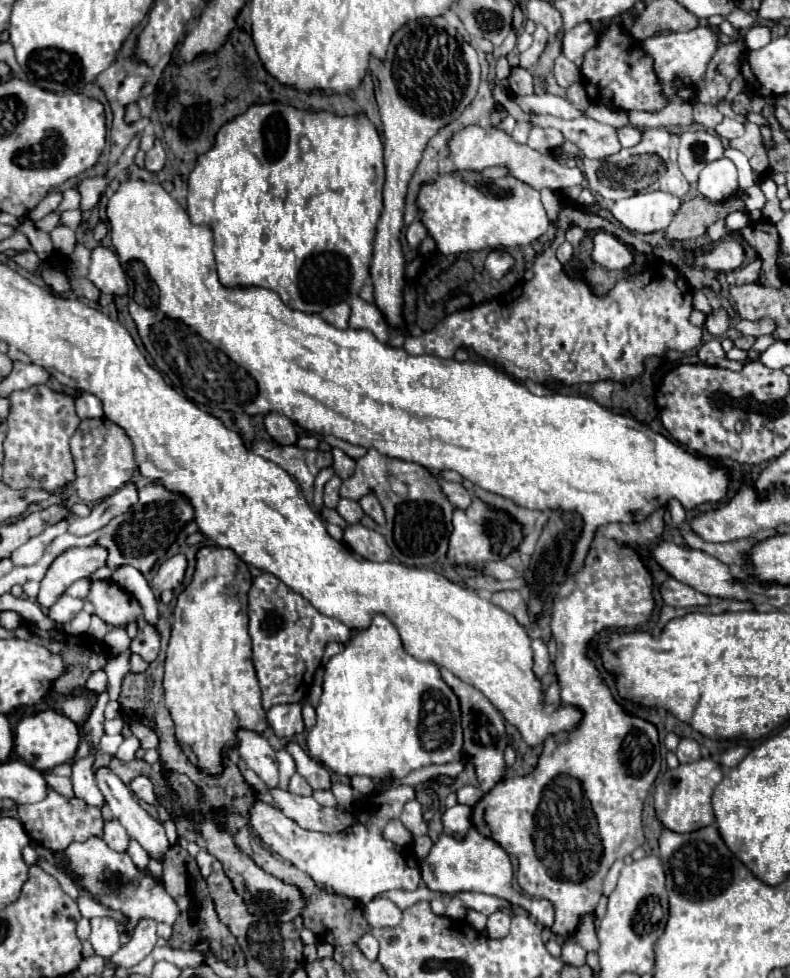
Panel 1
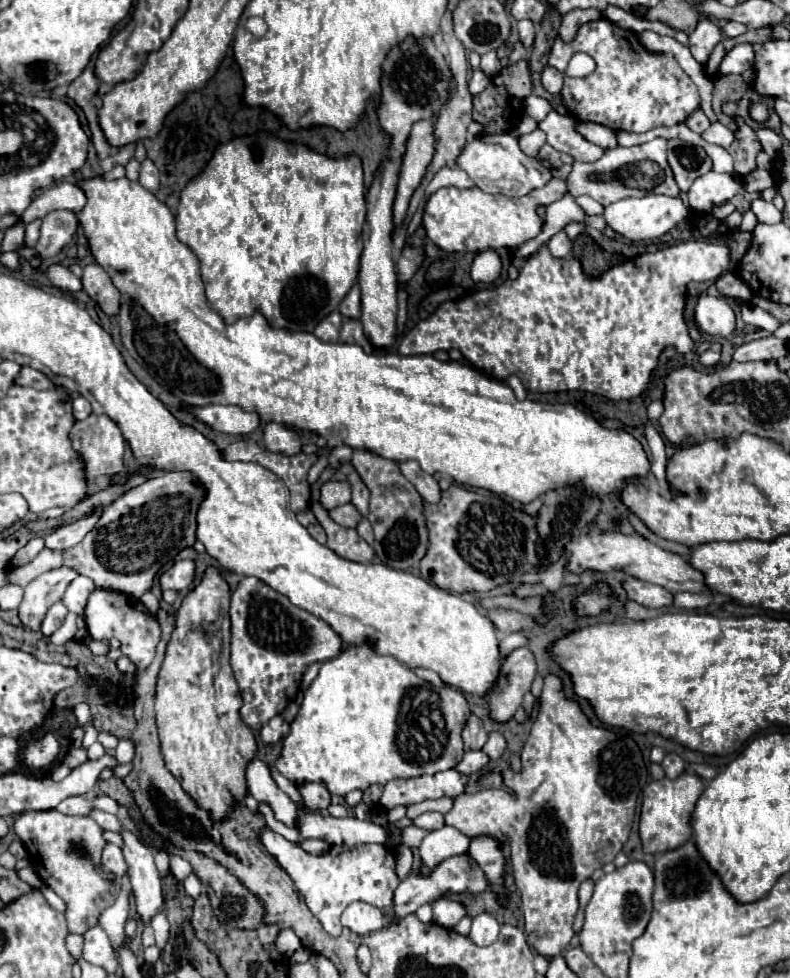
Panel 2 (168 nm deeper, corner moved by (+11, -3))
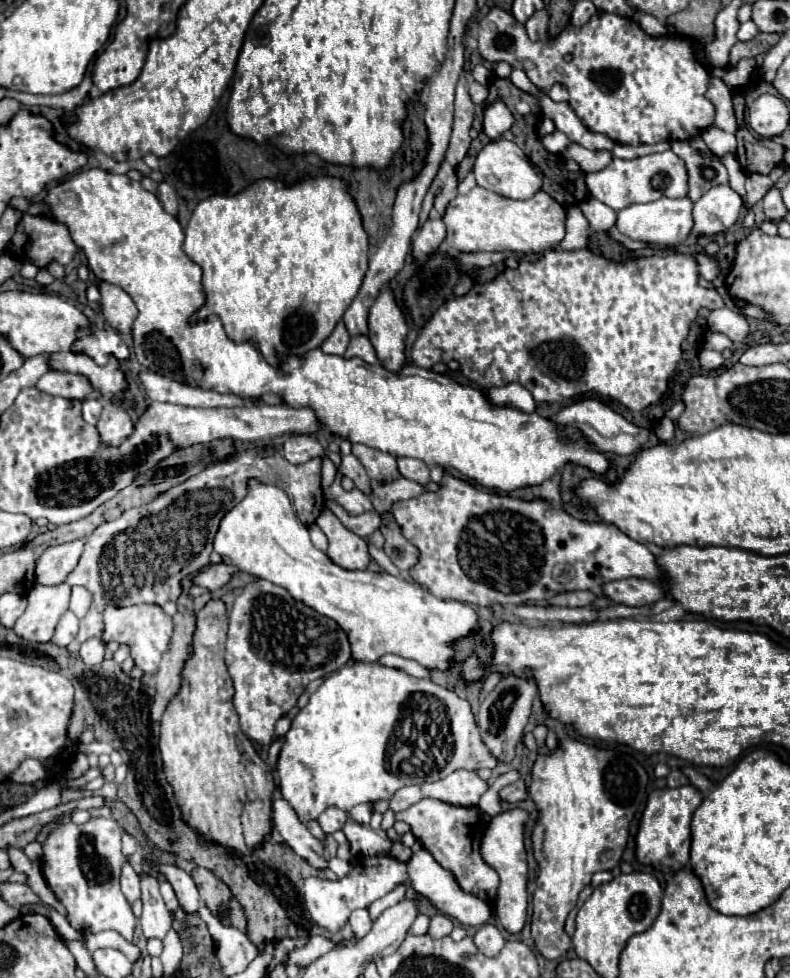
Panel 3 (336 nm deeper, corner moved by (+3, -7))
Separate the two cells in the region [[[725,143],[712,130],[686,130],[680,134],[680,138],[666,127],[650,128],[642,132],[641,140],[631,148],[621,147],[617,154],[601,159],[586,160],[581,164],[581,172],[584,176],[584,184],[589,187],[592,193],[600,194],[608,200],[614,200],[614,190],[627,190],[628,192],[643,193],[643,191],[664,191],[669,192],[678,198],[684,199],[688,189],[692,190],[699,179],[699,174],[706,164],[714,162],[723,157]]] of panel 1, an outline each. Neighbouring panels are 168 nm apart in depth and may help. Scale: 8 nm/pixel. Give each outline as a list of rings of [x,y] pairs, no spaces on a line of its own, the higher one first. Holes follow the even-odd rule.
[[[666,127],[650,128],[642,132],[641,140],[631,148],[621,147],[617,154],[607,156],[601,159],[586,160],[581,164],[581,172],[584,176],[584,184],[589,187],[592,193],[600,194],[608,200],[614,200],[614,190],[627,190],[628,192],[643,193],[643,191],[664,191],[669,192],[678,198],[684,199],[688,189],[692,190],[693,186],[689,185],[686,177],[682,174],[677,163],[677,153],[680,145],[680,138],[672,132],[668,132]]]
[[[686,130],[680,134],[677,163],[689,185],[696,186],[706,164],[723,157],[725,143],[712,130]]]

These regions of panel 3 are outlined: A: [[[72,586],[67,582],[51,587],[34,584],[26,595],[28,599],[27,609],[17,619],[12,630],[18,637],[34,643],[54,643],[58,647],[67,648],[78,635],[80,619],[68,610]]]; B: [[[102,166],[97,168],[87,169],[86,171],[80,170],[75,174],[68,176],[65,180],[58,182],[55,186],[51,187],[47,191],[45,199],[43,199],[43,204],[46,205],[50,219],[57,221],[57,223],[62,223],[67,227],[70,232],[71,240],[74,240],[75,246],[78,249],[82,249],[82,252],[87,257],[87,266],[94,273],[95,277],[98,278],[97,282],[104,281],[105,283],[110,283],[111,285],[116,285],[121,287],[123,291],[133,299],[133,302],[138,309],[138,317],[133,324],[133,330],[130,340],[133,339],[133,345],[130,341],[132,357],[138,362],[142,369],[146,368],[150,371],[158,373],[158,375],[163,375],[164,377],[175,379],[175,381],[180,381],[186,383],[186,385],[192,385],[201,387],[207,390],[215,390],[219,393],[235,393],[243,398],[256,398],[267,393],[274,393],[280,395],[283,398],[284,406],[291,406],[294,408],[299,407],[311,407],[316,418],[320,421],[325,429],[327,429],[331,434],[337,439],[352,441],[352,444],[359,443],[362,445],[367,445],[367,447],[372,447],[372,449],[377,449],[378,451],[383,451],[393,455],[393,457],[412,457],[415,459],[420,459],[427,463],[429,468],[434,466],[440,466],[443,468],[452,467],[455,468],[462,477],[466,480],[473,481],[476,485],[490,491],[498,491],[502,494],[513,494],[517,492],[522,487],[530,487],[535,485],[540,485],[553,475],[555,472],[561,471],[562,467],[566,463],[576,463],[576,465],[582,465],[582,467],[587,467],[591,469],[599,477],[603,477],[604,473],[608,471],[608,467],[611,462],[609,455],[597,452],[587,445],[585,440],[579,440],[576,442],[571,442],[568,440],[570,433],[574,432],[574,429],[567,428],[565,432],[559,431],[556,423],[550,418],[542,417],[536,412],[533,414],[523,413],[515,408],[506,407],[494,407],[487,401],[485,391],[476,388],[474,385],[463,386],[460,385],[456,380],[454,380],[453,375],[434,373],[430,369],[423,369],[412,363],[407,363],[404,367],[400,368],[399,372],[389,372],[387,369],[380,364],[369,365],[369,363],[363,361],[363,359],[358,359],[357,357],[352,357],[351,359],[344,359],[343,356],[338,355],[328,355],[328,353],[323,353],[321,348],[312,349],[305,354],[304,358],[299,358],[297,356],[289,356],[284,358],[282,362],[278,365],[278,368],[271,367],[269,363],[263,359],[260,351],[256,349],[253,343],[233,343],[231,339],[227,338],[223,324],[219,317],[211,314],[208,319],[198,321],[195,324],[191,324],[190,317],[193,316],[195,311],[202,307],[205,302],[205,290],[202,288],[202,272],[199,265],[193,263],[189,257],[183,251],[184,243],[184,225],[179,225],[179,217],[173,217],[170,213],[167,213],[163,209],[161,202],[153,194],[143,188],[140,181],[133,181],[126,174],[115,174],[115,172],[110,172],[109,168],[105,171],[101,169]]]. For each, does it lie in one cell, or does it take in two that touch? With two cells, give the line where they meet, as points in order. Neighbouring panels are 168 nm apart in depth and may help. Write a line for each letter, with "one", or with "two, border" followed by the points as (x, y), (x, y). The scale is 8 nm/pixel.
A: two, border (68, 610), (55, 625), (51, 637), (52, 641)
B: one

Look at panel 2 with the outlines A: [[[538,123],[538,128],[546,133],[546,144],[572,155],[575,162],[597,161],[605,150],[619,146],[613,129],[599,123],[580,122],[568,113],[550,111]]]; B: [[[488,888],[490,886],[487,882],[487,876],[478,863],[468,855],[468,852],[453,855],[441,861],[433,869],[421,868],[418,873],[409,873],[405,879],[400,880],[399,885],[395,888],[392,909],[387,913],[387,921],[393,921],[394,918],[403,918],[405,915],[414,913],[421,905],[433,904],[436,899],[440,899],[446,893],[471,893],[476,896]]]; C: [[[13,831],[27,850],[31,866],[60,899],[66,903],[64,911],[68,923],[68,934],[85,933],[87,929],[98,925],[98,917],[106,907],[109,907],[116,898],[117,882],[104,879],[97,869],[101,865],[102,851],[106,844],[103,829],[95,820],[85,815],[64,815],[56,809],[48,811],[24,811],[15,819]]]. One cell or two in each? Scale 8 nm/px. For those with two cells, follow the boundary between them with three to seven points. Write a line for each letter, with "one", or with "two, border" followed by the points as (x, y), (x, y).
A: two, border (580, 122), (575, 126), (575, 129), (584, 138), (598, 144), (604, 150)
B: one
C: one

